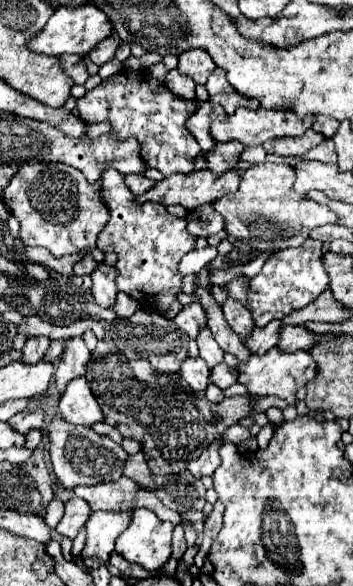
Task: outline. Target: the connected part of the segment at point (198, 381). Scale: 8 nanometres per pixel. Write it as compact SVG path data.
M188 357L184 361L184 367L182 367L180 375L196 393L204 393L206 387L210 385L210 367L200 357L196 357L196 359Z

